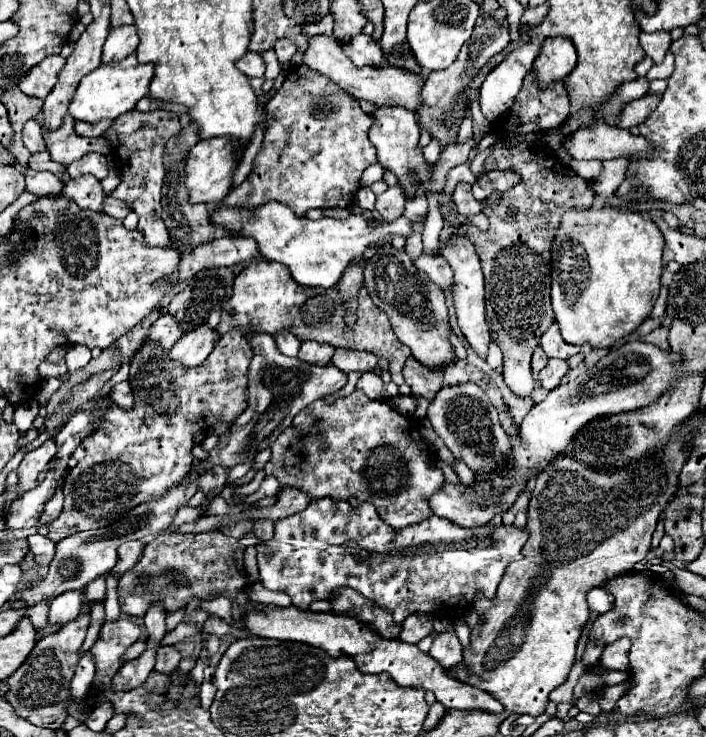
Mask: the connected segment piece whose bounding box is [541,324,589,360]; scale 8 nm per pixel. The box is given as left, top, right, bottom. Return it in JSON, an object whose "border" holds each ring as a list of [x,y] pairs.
{"border":[[[553,324],[541,338],[541,348],[545,350],[545,354],[549,358],[561,358],[561,360],[569,360],[571,356],[579,354],[579,352],[585,352],[589,350],[589,346],[573,346],[573,344],[567,344],[561,334],[559,334],[559,326]]]}

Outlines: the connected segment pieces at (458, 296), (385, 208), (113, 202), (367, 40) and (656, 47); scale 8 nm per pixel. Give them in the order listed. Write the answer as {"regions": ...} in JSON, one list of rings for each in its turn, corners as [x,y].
{"regions":[[[[449,202],[451,206],[451,216],[447,218],[455,230],[455,234],[451,236],[449,242],[443,244],[441,248],[441,254],[447,258],[449,266],[453,268],[453,276],[455,276],[455,290],[453,290],[453,304],[455,304],[455,312],[457,312],[457,320],[459,320],[459,328],[465,336],[465,340],[469,342],[469,346],[485,360],[487,358],[487,348],[489,348],[489,342],[491,342],[491,336],[489,336],[489,324],[485,320],[485,286],[483,286],[483,272],[481,272],[481,266],[479,266],[479,256],[473,248],[473,244],[459,236],[457,230],[459,226],[455,224],[455,206],[453,202]]],[[[393,186],[381,196],[377,196],[377,212],[387,222],[393,222],[395,218],[399,218],[403,214],[403,208],[405,208],[405,196],[399,186]]],[[[107,196],[107,198],[105,198],[105,204],[103,204],[103,212],[109,214],[109,216],[113,216],[113,218],[123,220],[123,218],[131,212],[131,206],[127,206],[125,202],[119,202],[119,200],[113,198],[113,196]]],[[[357,34],[351,42],[339,42],[343,52],[353,60],[355,66],[381,66],[383,52],[377,42],[367,34]]],[[[641,32],[639,42],[641,42],[645,54],[647,54],[655,64],[661,64],[663,58],[665,58],[665,52],[667,52],[669,46],[671,46],[671,36],[669,36],[669,32],[653,32],[653,34]]]]}

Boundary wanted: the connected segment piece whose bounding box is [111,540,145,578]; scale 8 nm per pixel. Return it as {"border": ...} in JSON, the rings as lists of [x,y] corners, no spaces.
{"border":[[[141,540],[123,542],[123,544],[117,548],[117,550],[119,550],[119,562],[115,564],[115,568],[113,568],[111,572],[120,578],[127,570],[131,570],[131,568],[139,562],[141,552],[143,552],[143,546],[145,546],[145,542],[141,542]]]}

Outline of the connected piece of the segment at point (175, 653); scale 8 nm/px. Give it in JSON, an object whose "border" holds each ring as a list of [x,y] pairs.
{"border":[[[161,646],[157,650],[155,670],[171,674],[175,670],[175,666],[179,666],[179,660],[181,660],[181,654],[179,654],[179,650],[175,646]]]}

